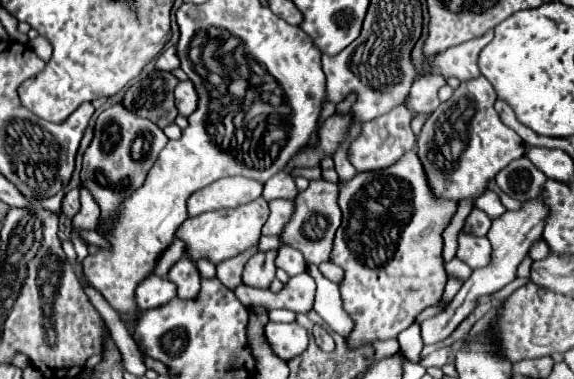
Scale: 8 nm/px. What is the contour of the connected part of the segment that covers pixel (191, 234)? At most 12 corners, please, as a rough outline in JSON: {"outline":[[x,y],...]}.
{"outline":[[269,205],[189,217],[187,257],[221,263],[257,245]]}

